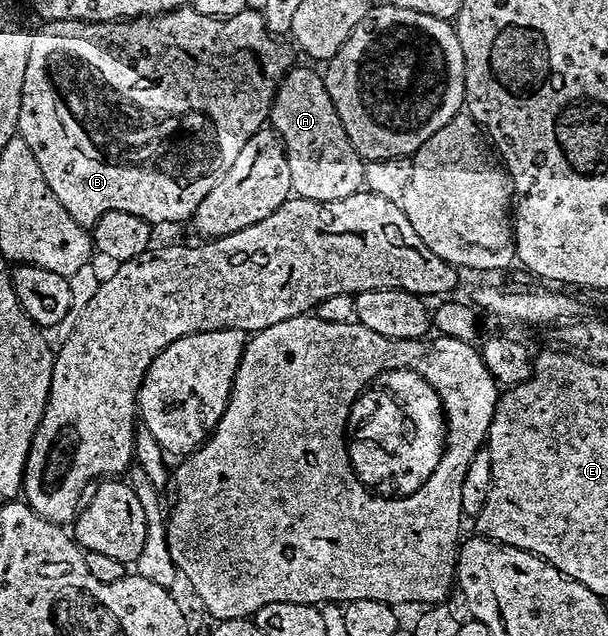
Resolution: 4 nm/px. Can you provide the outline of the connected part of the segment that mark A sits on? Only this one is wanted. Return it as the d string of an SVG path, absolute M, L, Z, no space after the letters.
M298 65L288 70L275 88L269 127L287 151L291 189L298 198L324 203L349 197L363 187L364 160L349 141L320 72Z

